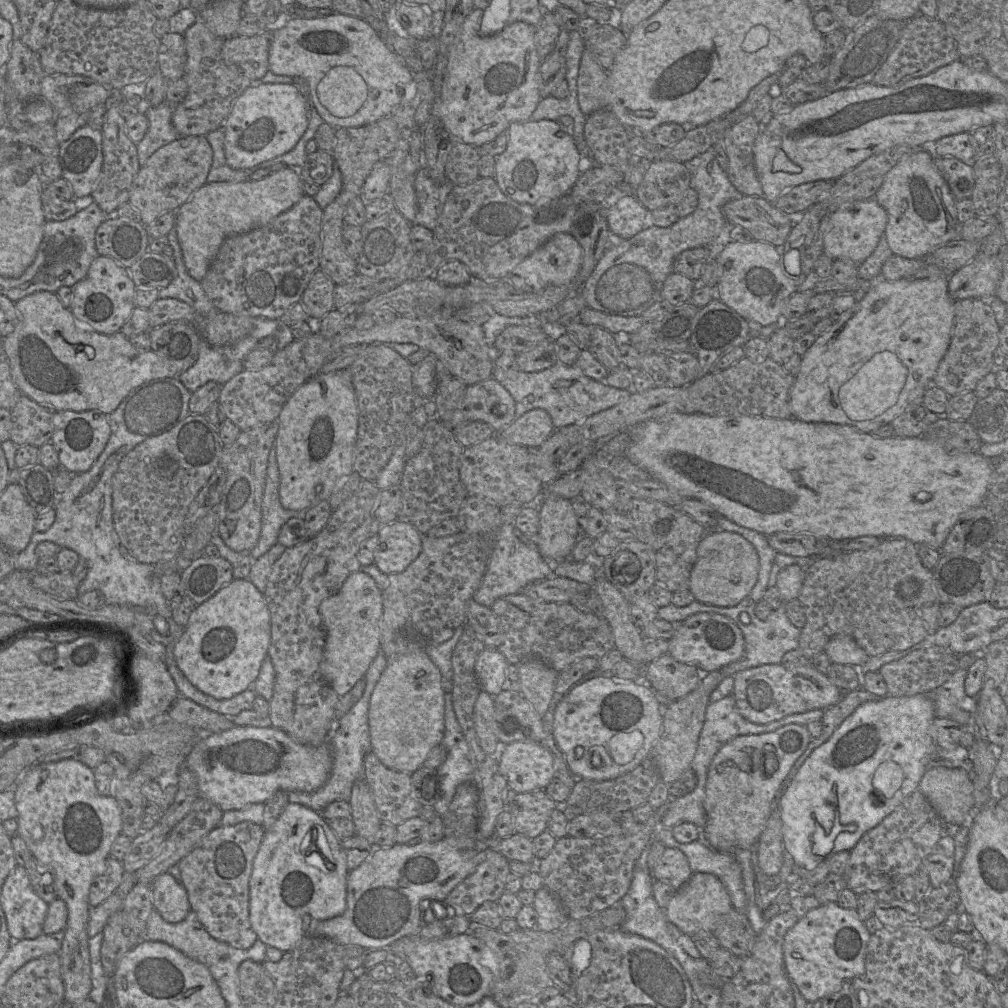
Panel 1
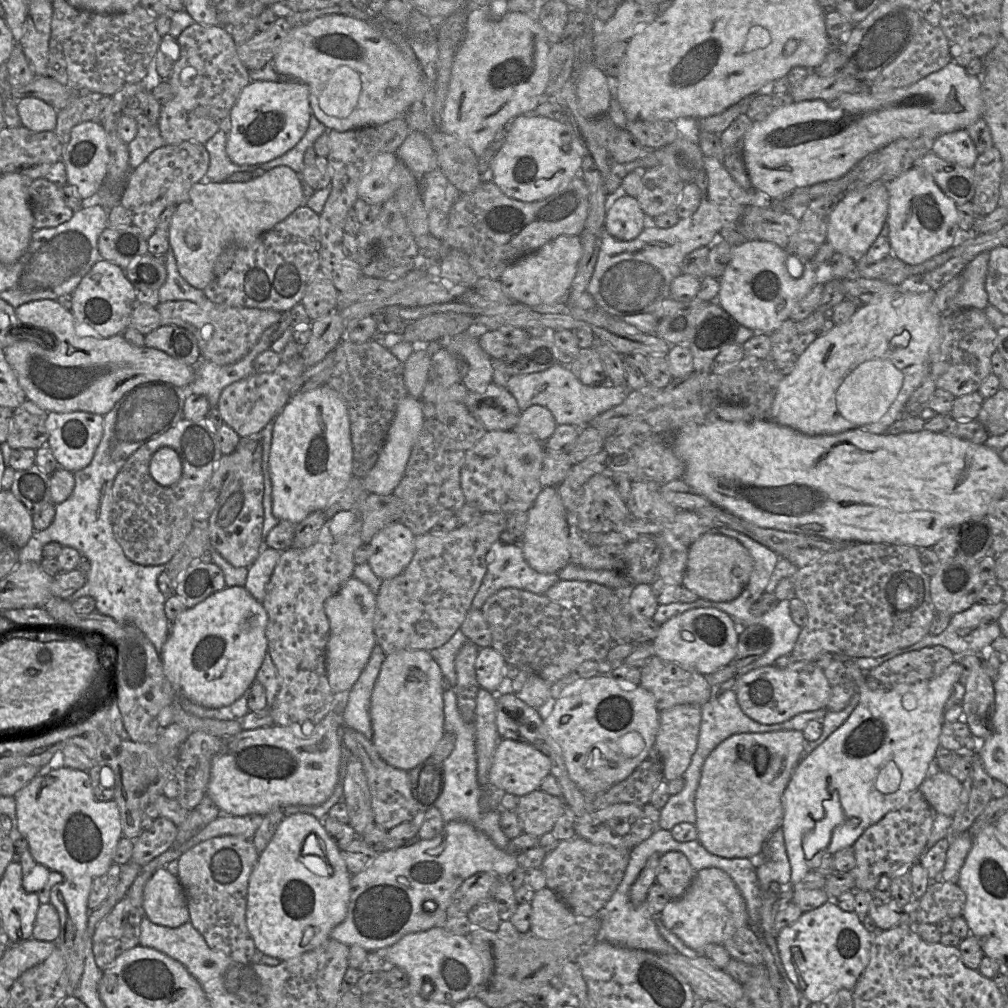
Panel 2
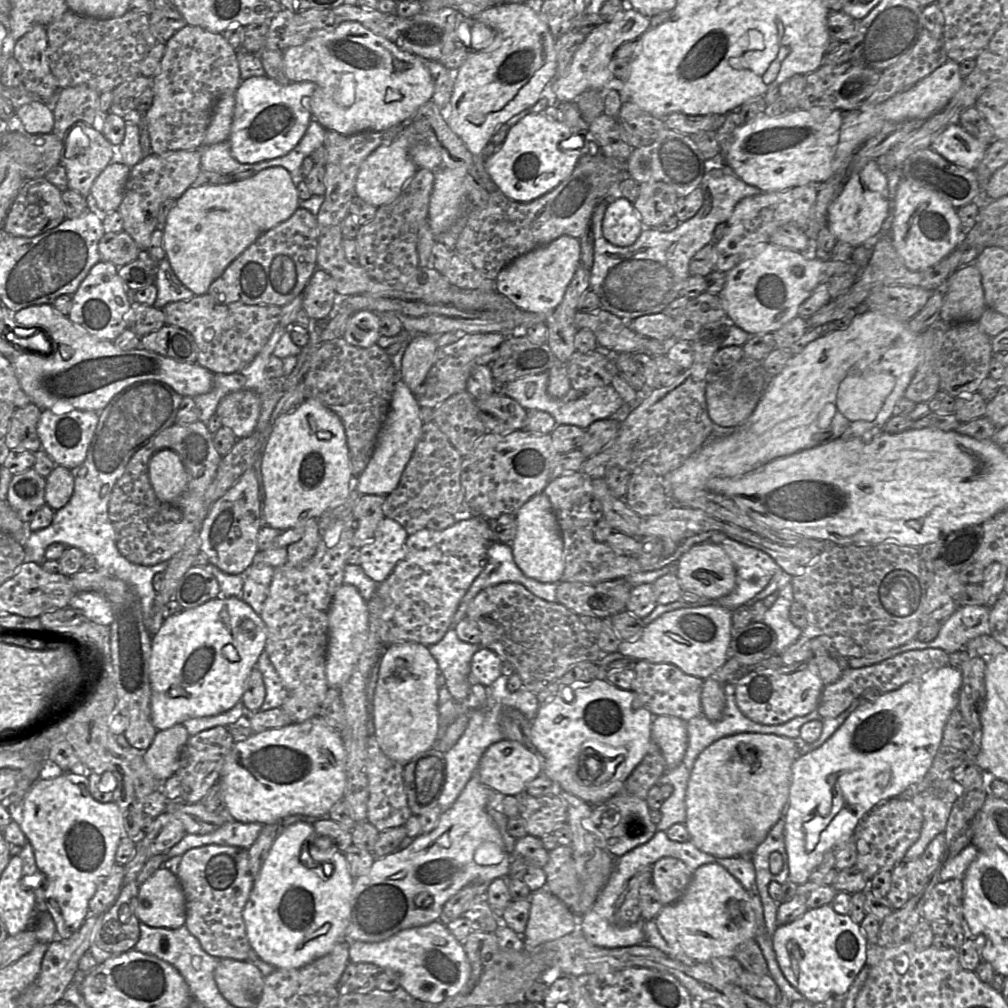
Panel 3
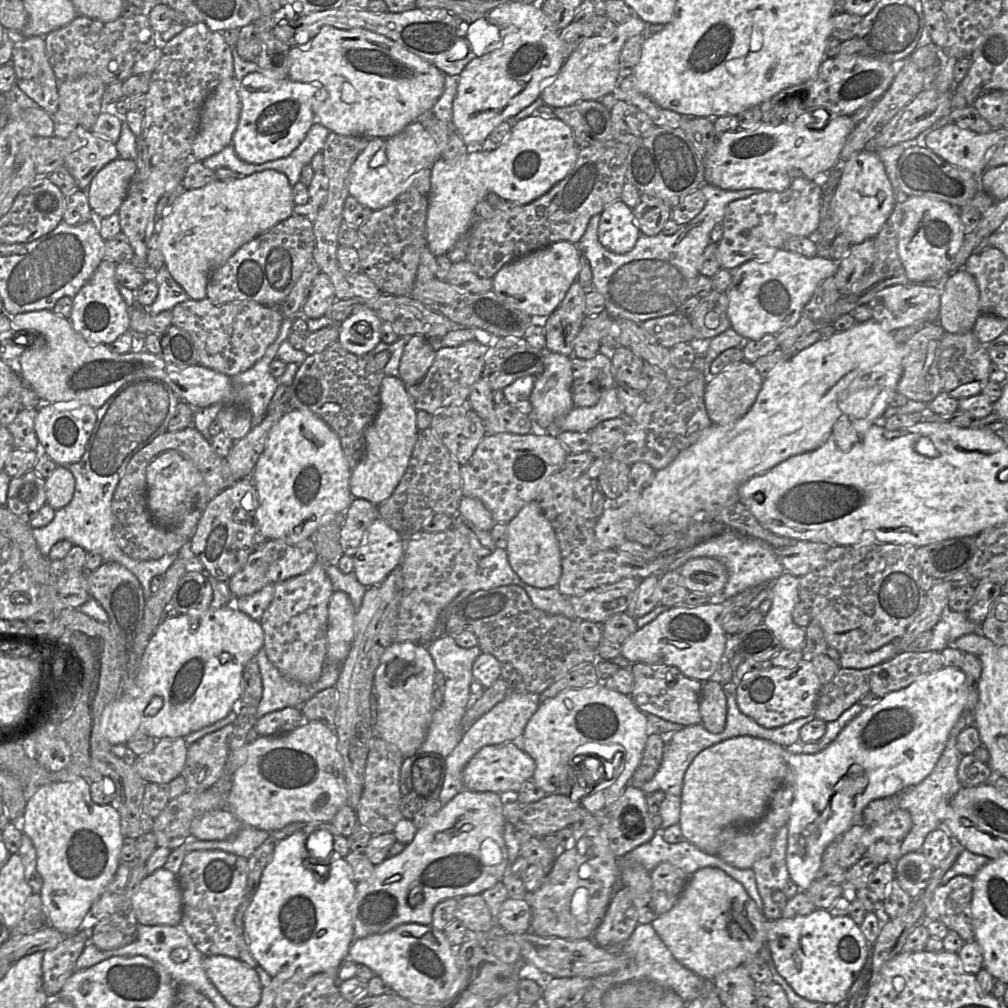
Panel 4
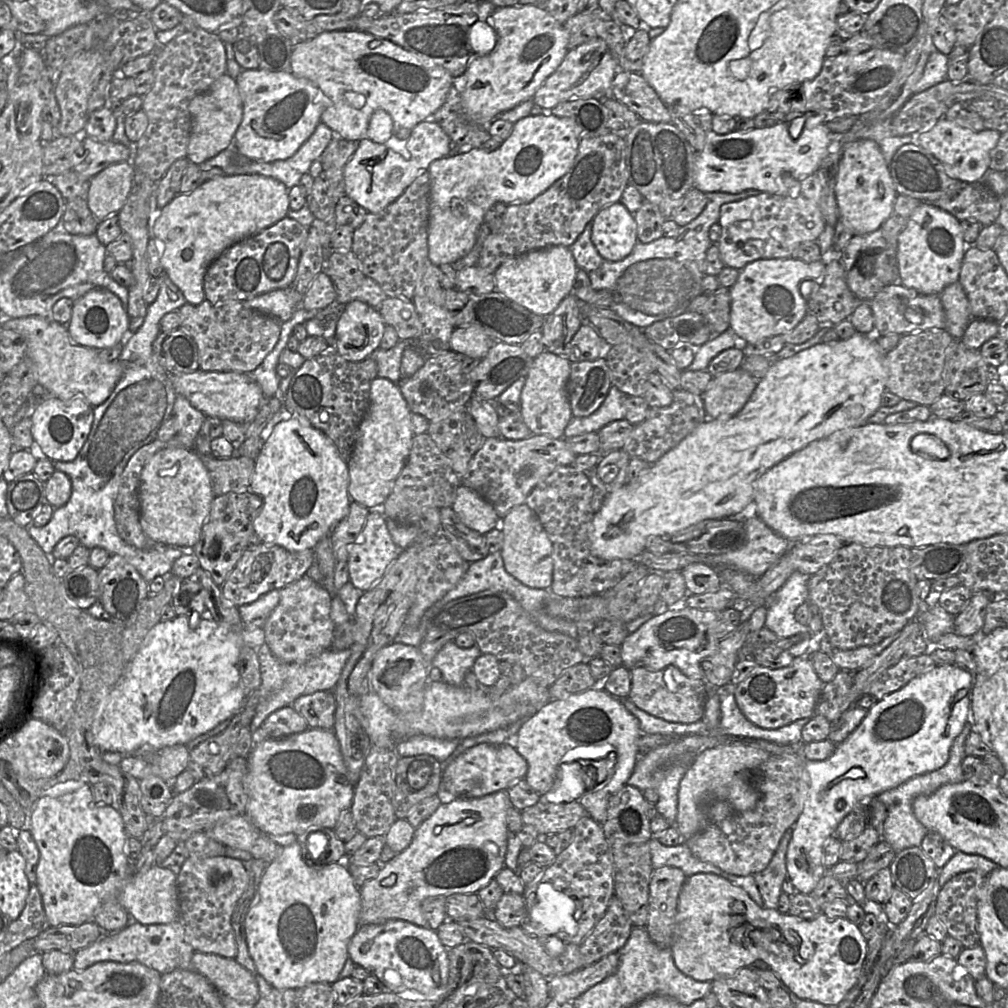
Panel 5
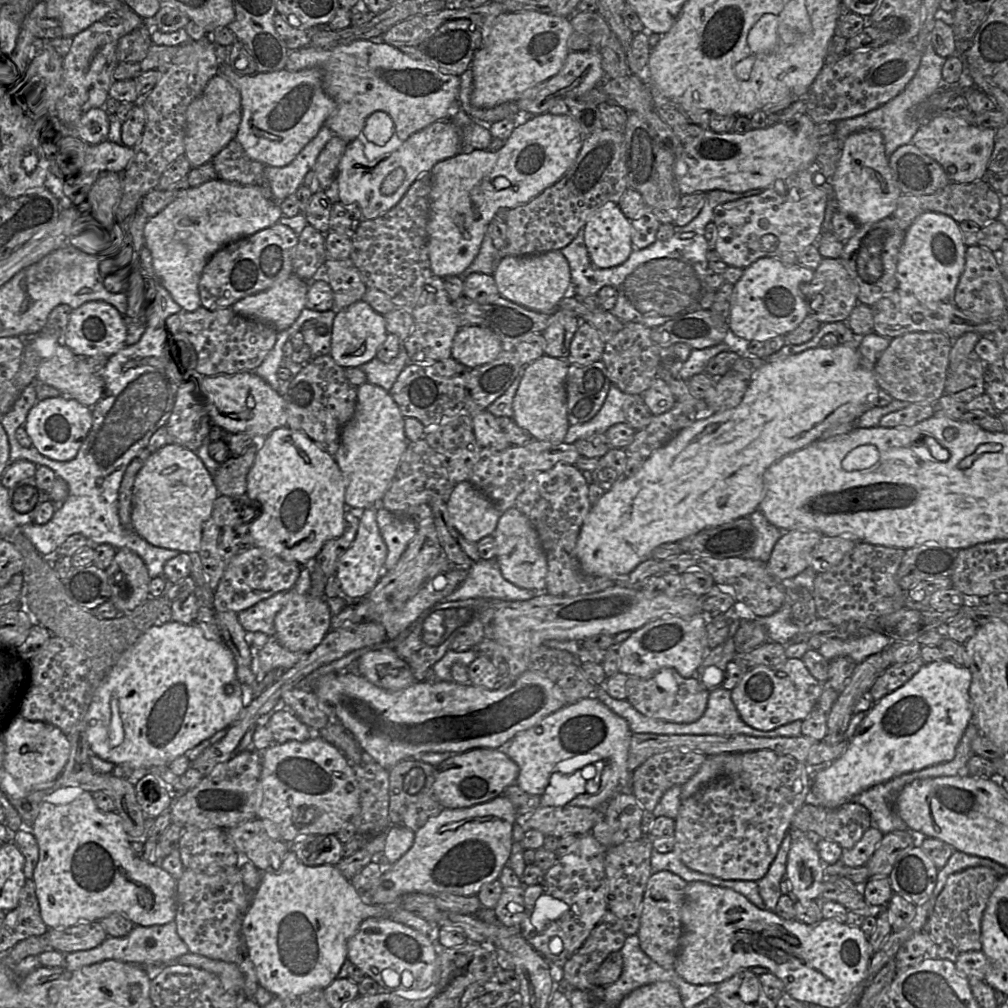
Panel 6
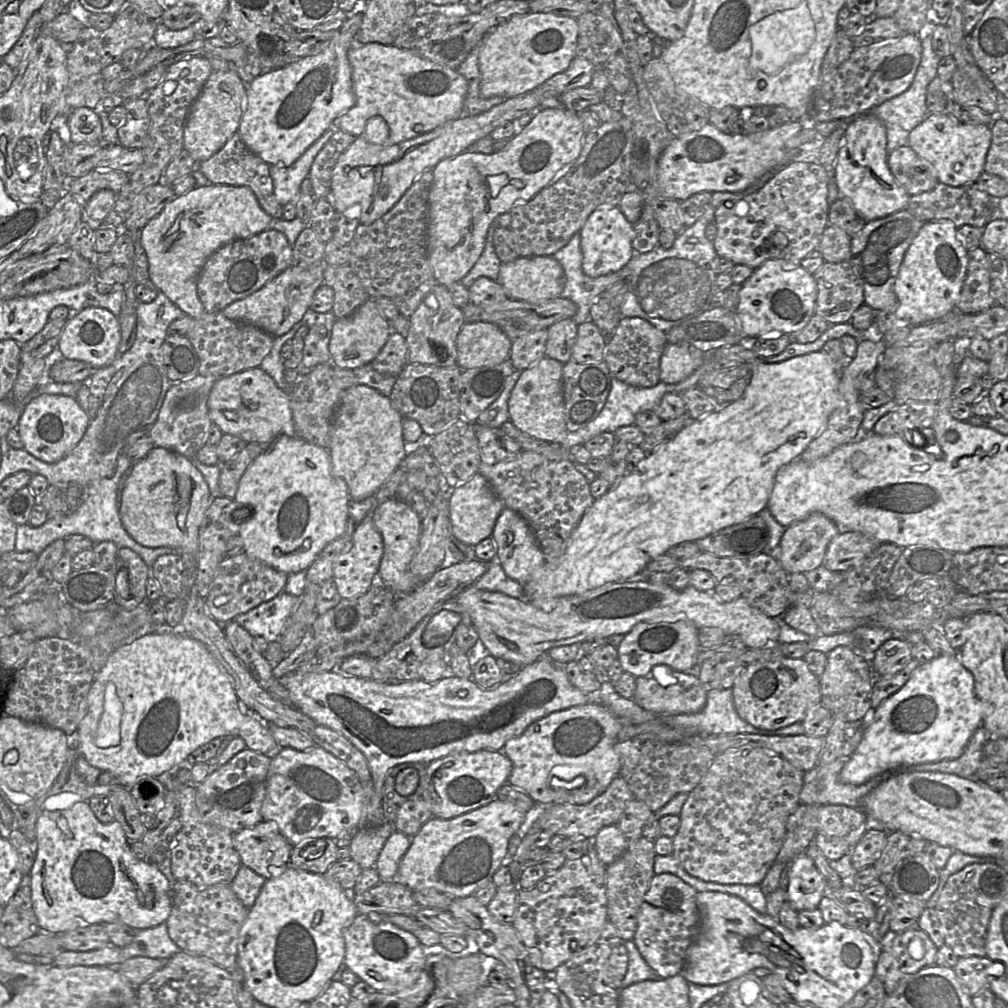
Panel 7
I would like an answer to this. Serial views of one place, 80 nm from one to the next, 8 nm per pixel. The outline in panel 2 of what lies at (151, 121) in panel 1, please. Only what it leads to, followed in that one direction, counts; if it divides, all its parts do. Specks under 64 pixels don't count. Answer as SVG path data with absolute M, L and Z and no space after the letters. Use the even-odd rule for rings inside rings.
M143 113L135 119L138 128L137 134L127 144L131 169L137 168L152 151L166 145L157 124L151 123Z

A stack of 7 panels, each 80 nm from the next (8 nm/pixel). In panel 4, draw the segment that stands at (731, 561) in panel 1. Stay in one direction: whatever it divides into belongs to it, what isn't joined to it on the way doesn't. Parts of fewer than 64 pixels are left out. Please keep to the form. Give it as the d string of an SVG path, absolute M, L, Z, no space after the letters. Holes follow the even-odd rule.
M714 558L690 559L678 571L687 590L699 594L721 594L728 580L726 567Z

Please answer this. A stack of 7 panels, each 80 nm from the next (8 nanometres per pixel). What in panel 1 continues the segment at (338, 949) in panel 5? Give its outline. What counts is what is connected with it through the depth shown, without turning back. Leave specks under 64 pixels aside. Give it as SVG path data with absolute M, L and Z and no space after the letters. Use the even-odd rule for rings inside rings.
M289 802L276 822L264 830L253 861L249 880L249 920L257 938L267 947L287 952L306 937L315 936L315 929L320 922L339 916L345 911L348 874L341 841L329 827L324 816L301 804ZM314 851L319 852L325 859L328 872L322 872L305 862L305 856Z

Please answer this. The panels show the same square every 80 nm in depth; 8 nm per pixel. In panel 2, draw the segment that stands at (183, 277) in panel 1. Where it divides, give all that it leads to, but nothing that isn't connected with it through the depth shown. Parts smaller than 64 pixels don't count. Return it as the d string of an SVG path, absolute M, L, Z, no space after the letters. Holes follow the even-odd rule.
M171 248L165 254L165 266L167 269L167 278L158 290L160 303L182 300L202 302L206 298L203 290L192 287L180 275Z

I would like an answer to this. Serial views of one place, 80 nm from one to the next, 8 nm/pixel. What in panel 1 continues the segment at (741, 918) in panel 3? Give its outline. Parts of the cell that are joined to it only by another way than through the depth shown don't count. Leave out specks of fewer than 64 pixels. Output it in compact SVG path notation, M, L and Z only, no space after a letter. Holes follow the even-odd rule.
M693 873L665 908L668 920L681 932L693 936L698 932L714 932L716 923L733 909L730 896L720 879L711 873Z

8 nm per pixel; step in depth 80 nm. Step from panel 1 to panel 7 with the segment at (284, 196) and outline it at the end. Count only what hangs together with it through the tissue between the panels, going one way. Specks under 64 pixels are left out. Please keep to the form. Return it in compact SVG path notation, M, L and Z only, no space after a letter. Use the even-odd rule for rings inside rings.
M209 184L177 196L141 231L141 244L149 262L149 279L186 315L196 319L206 311L197 293L197 278L207 259L220 247L269 229L272 217L260 206L253 191L245 186Z

